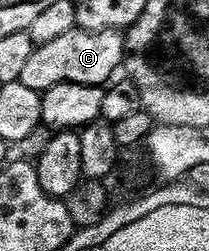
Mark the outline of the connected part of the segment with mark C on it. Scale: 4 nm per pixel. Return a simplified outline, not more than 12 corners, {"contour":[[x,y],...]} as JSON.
{"contour":[[76,26],[37,45],[18,80],[39,93],[65,80],[102,86],[124,36]]}

